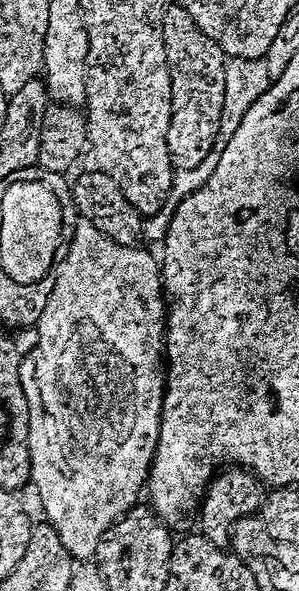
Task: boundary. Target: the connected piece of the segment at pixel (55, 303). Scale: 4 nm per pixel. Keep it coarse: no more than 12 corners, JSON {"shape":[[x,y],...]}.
{"shape":[[79,219],[23,375],[75,561],[139,503],[162,269]]}

